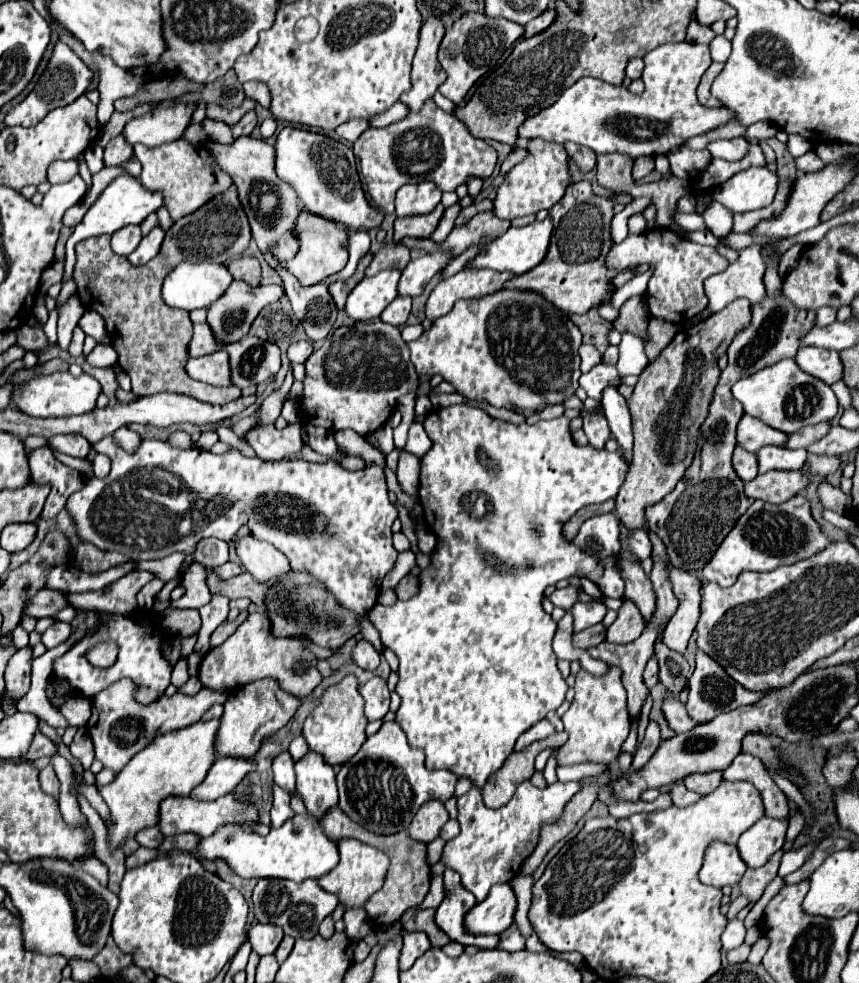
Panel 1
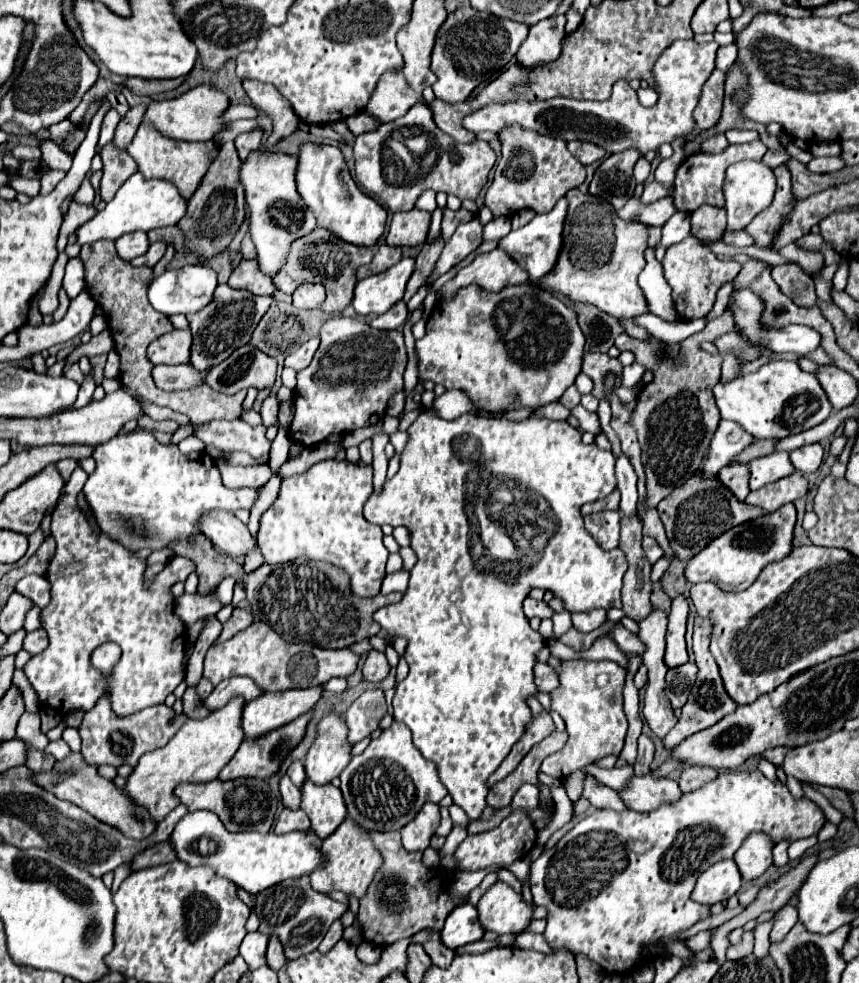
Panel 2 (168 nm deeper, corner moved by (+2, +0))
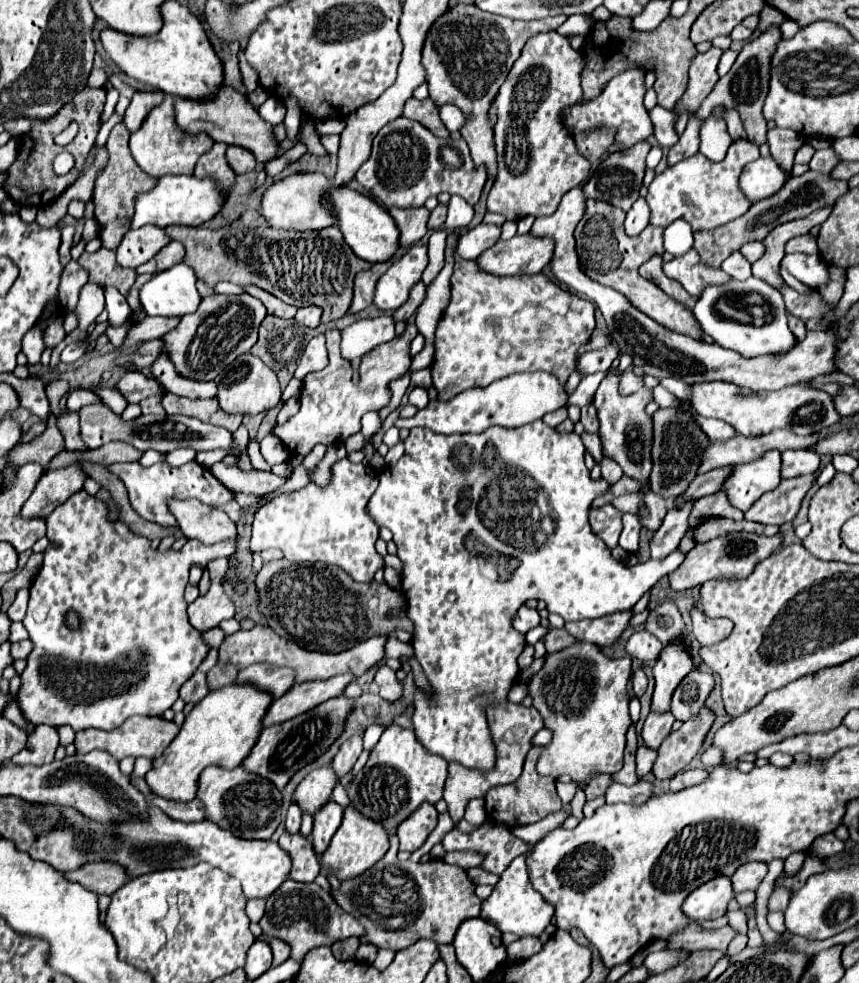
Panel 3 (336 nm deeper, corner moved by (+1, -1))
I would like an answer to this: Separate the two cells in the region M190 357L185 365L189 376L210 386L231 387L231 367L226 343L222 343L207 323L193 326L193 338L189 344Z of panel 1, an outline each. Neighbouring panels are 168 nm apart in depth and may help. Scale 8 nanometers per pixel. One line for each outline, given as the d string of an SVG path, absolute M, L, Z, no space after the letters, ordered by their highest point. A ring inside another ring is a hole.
M198 323L193 326L193 338L189 344L190 357L200 357L213 352L218 352L226 347L226 343L222 343L207 323Z
M226 347L218 352L213 352L213 354L189 357L185 369L191 378L200 380L201 383L218 387L231 387L233 385L229 353Z

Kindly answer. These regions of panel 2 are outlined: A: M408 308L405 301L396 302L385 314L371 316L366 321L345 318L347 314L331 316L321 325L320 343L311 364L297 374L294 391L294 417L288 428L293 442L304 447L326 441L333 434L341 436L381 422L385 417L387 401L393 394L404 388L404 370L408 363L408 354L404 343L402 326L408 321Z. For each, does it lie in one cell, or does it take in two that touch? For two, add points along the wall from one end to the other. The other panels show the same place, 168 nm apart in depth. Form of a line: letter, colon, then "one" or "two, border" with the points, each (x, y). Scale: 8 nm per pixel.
A: two, border (367, 320), (371, 327), (377, 329), (401, 329)

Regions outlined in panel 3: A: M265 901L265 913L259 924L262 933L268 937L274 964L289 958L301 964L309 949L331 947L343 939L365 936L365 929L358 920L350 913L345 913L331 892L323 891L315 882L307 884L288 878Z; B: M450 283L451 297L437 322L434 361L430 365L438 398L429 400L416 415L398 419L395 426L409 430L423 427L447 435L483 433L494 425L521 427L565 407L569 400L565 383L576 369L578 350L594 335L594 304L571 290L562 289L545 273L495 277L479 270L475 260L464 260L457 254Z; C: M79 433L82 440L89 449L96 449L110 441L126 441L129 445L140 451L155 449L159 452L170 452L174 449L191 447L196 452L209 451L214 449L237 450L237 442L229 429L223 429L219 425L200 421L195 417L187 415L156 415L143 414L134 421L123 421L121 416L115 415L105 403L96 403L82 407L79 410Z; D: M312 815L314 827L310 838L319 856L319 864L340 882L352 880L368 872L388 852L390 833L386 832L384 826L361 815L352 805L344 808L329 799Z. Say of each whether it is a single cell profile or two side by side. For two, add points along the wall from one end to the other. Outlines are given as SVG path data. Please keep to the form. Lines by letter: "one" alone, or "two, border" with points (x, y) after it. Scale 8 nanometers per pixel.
A: two, border (268, 941), (275, 937), (280, 938), (288, 946), (289, 957)
B: two, border (564, 384), (544, 370), (515, 372), (487, 385), (465, 388), (445, 400), (437, 399)
C: one
D: two, border (344, 808), (341, 822), (319, 856)

